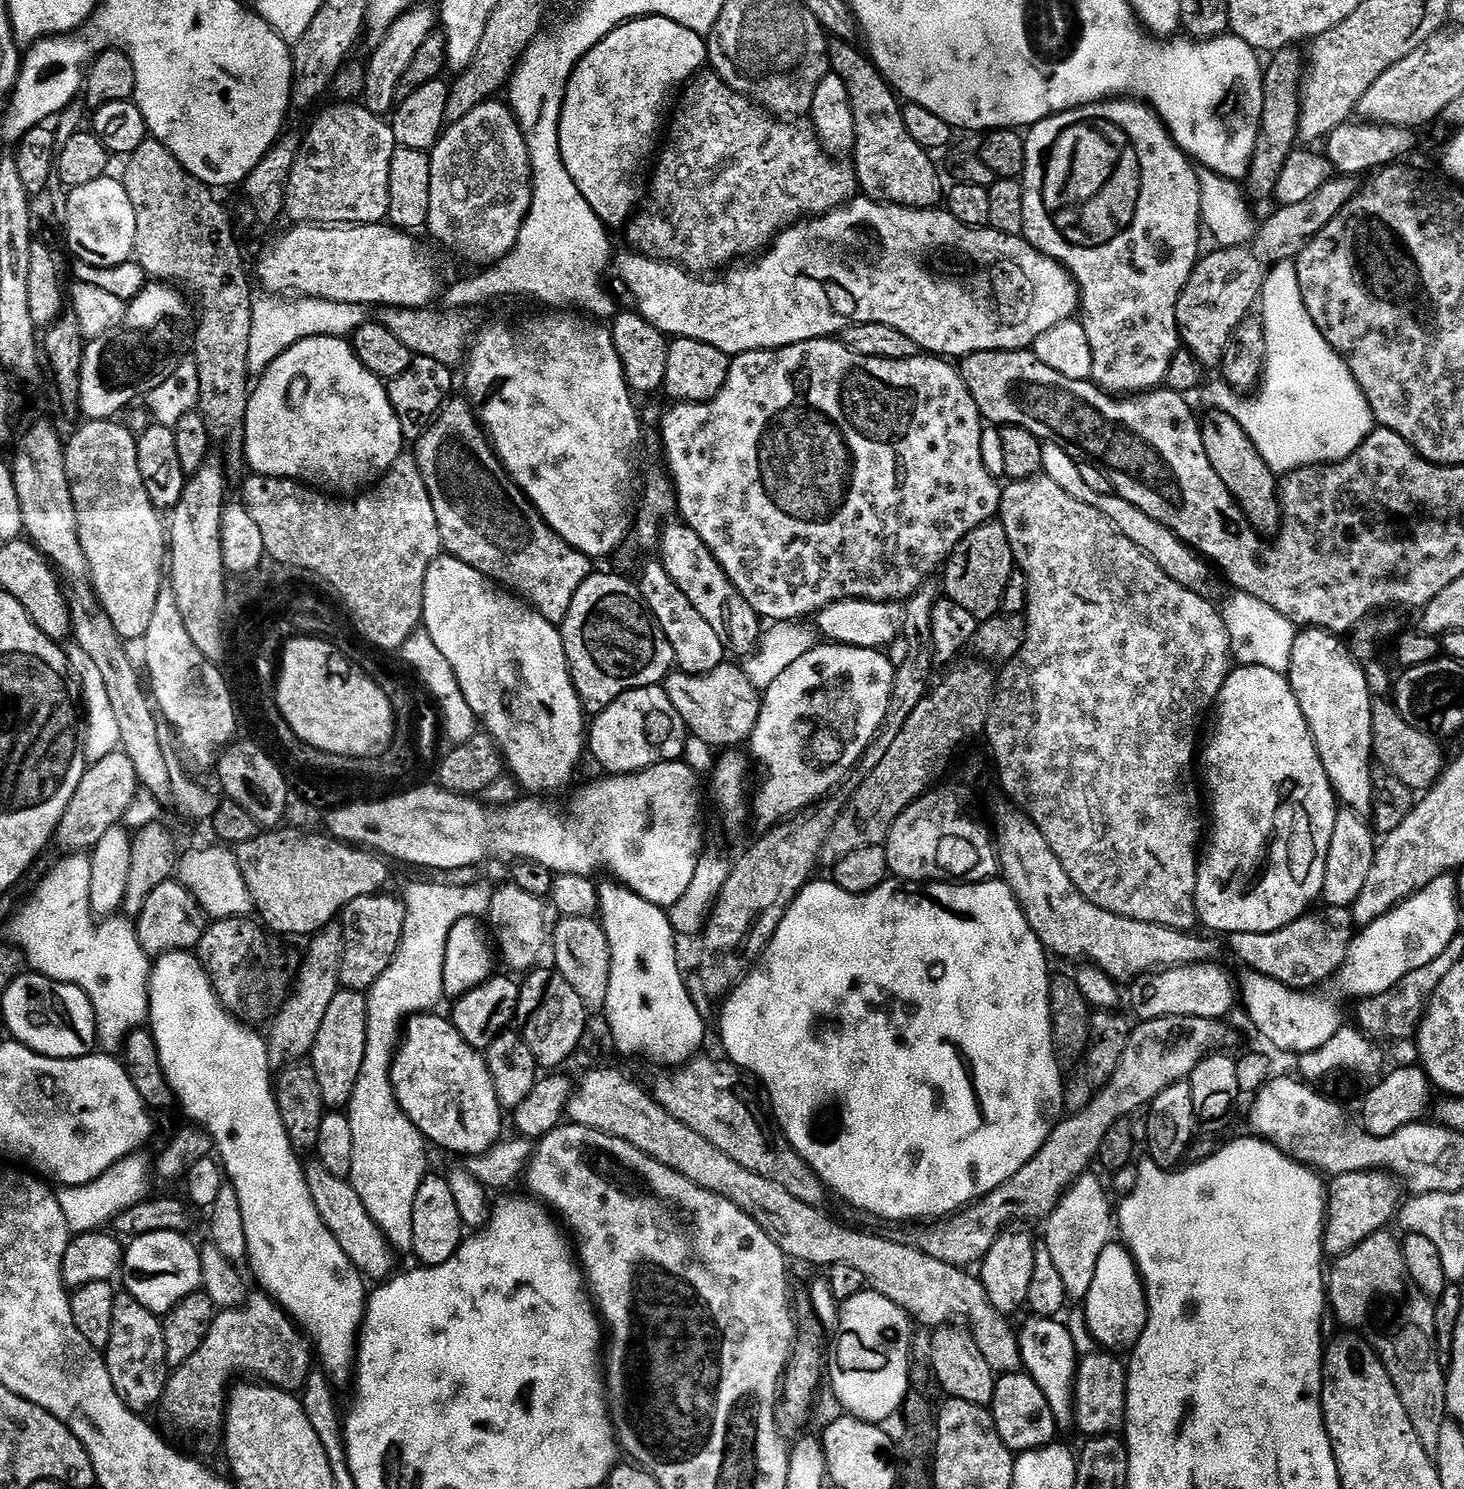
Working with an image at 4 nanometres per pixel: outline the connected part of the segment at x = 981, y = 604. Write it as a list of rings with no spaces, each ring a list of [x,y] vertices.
[[[989,522],[970,530],[962,542],[948,557],[943,565],[943,595],[964,611],[969,611],[977,622],[991,620],[1001,611],[1004,591],[1008,588],[1008,579],[1014,573],[1012,547],[1006,538],[1006,530],[999,522]]]

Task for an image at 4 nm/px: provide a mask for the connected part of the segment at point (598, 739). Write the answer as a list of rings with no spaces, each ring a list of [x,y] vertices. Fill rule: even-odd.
[[[651,684],[645,688],[631,688],[614,698],[605,708],[595,713],[596,721],[591,721],[586,732],[586,744],[592,747],[592,756],[605,769],[608,774],[627,774],[640,772],[651,764],[663,764],[665,760],[679,760],[685,754],[684,744],[680,739],[686,736],[685,729],[680,722],[678,710],[674,710],[674,702],[666,694],[663,686]]]

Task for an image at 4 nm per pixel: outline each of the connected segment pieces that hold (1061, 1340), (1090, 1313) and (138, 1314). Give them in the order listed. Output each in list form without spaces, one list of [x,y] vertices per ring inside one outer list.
[[[1032,1318],[1029,1324],[1019,1329],[1020,1363],[1023,1371],[1038,1382],[1038,1390],[1046,1394],[1050,1410],[1054,1410],[1057,1429],[1072,1428],[1074,1424],[1074,1389],[1078,1353],[1064,1322],[1056,1318]]]
[[[1105,1250],[1098,1254],[1098,1266],[1094,1266],[1094,1282],[1082,1302],[1085,1322],[1097,1345],[1104,1350],[1131,1350],[1142,1338],[1148,1325],[1148,1293],[1144,1291],[1144,1279],[1132,1258],[1131,1252]]]
[[[121,1291],[114,1298],[114,1318],[110,1342],[106,1349],[110,1378],[118,1398],[124,1400],[129,1413],[144,1412],[152,1403],[161,1399],[168,1385],[170,1365],[166,1358],[166,1338],[161,1317],[152,1313],[135,1300],[128,1291]]]

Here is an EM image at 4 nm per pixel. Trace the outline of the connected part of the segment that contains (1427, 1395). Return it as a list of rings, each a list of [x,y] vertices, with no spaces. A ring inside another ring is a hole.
[[[1388,1230],[1375,1232],[1344,1256],[1335,1257],[1333,1264],[1336,1265],[1330,1268],[1326,1280],[1326,1296],[1331,1311],[1332,1308],[1336,1311],[1337,1318],[1344,1326],[1363,1336],[1376,1351],[1376,1357],[1384,1364],[1384,1369],[1390,1374],[1402,1398],[1402,1406],[1406,1406],[1406,1414],[1413,1417],[1421,1429],[1431,1429],[1431,1416],[1442,1412],[1441,1406],[1448,1402],[1446,1372],[1436,1357],[1436,1304],[1429,1297],[1423,1296],[1410,1278],[1406,1262],[1402,1258],[1401,1241],[1395,1240],[1390,1233]]]

